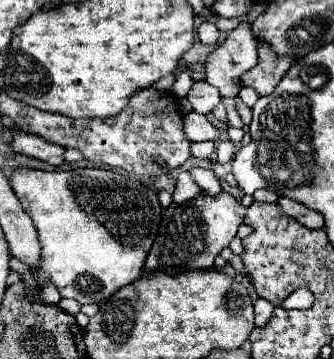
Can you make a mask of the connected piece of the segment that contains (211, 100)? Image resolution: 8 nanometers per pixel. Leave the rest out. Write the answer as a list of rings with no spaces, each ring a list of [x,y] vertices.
[[[196,81],[186,99],[190,101],[193,110],[202,114],[210,113],[221,102],[218,89],[206,81]]]

